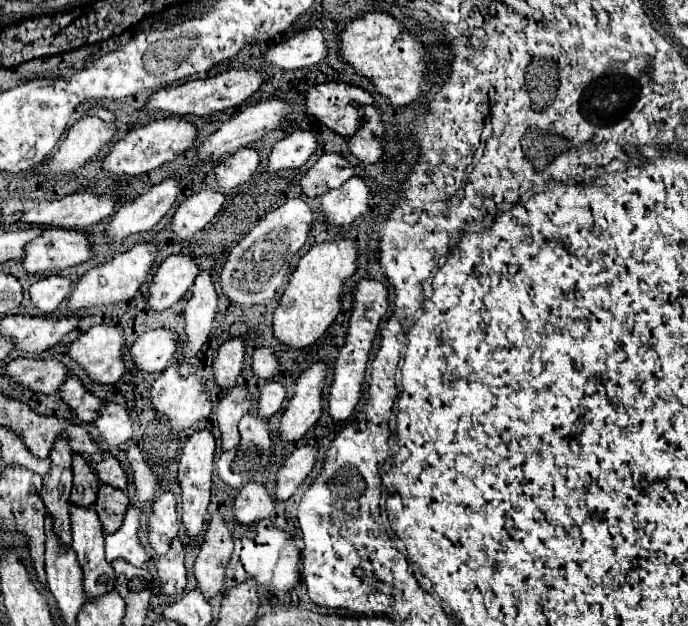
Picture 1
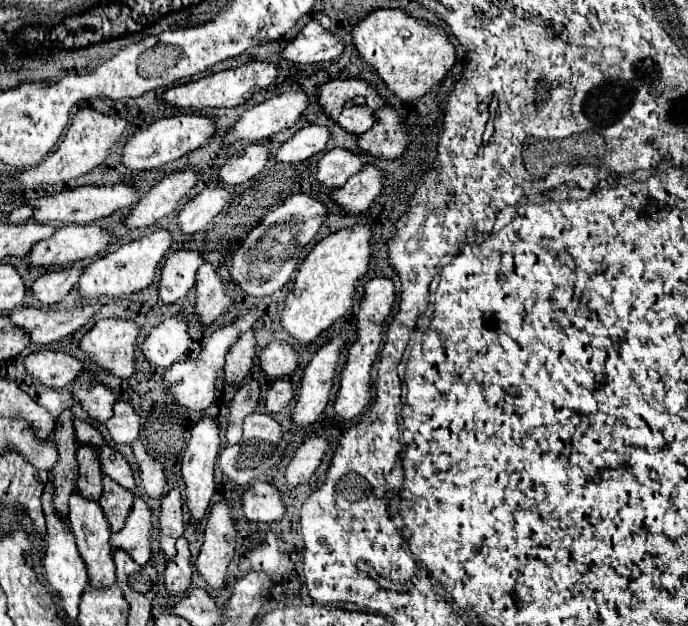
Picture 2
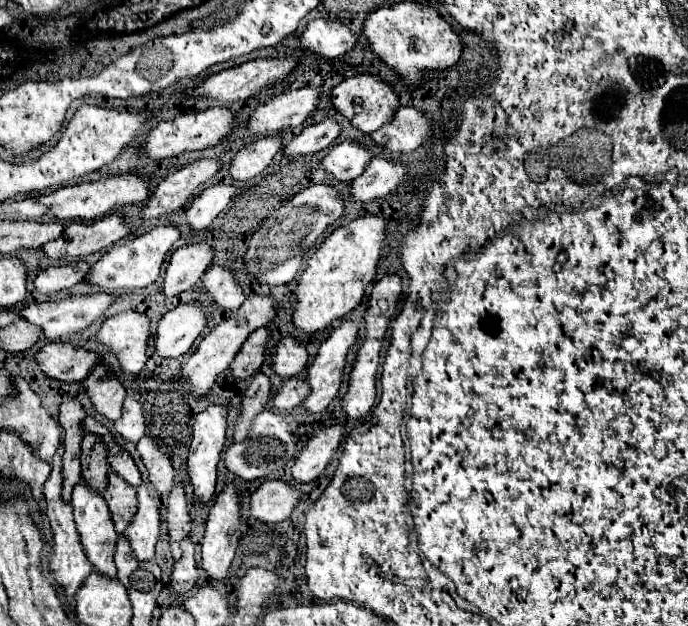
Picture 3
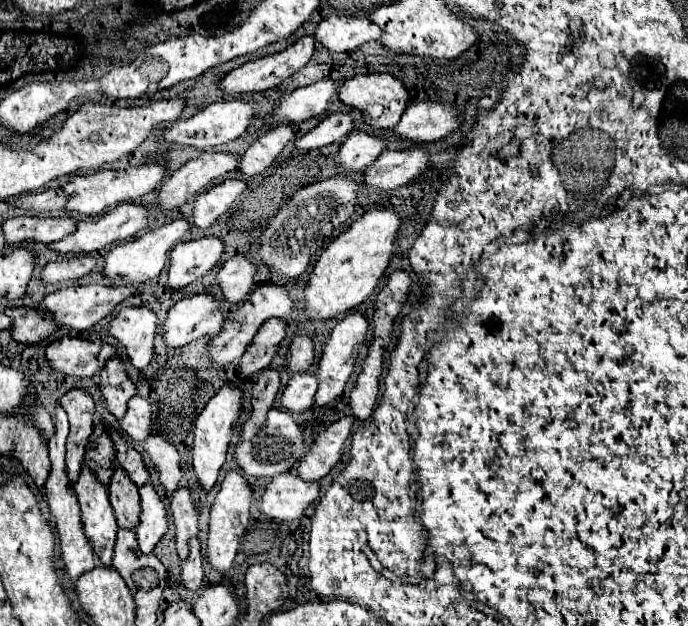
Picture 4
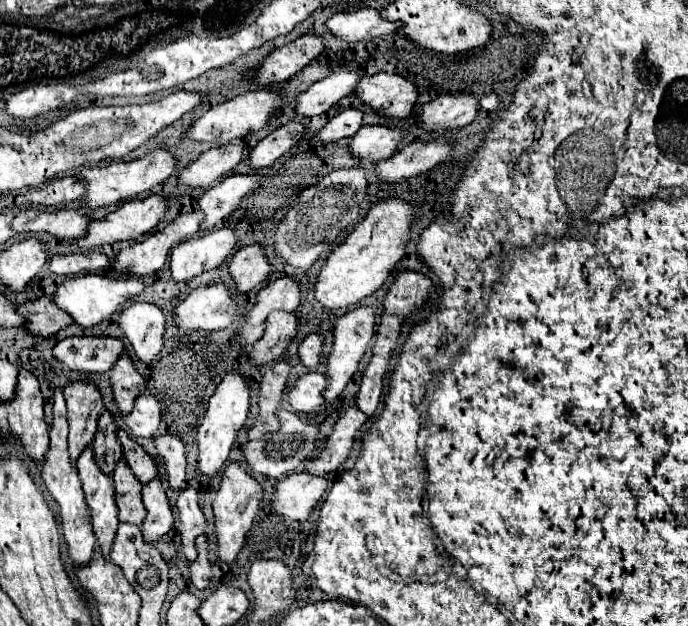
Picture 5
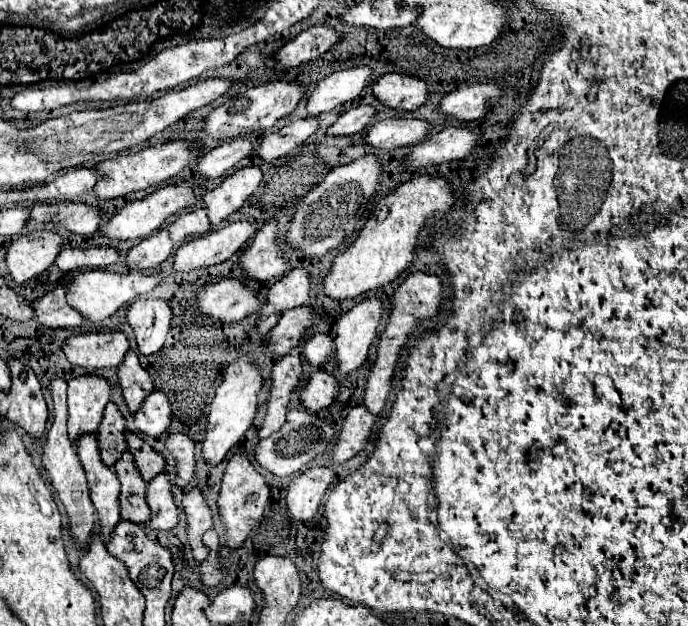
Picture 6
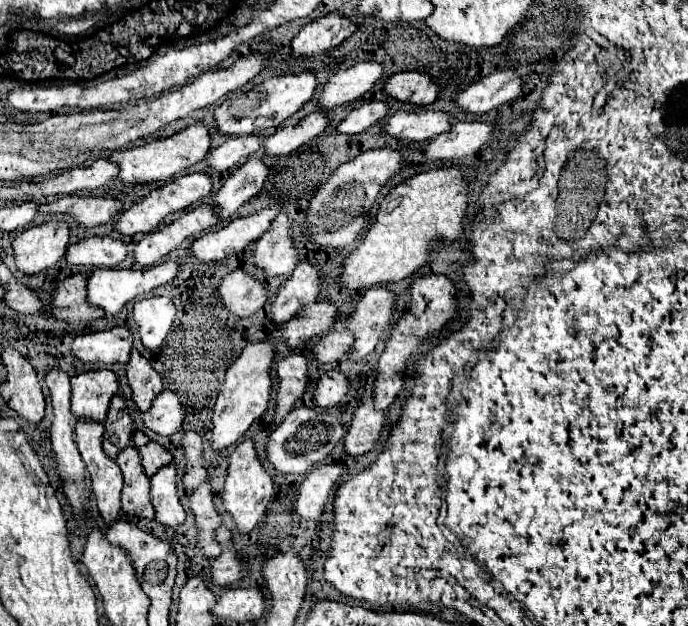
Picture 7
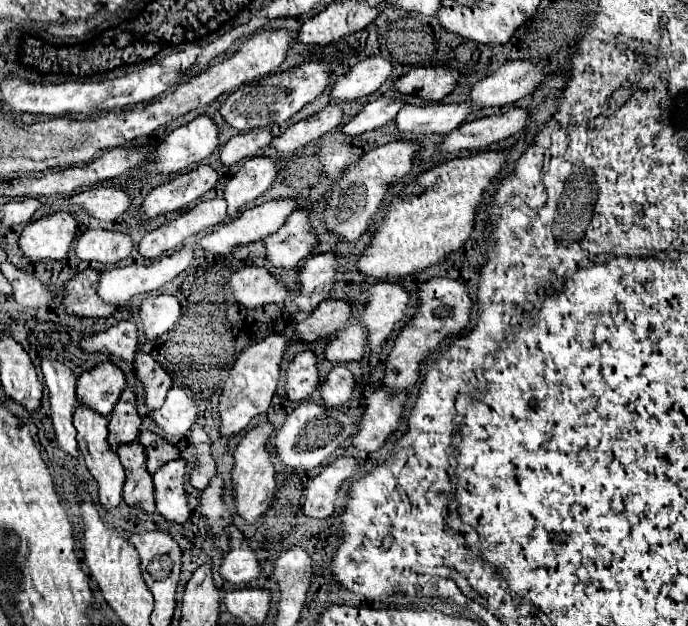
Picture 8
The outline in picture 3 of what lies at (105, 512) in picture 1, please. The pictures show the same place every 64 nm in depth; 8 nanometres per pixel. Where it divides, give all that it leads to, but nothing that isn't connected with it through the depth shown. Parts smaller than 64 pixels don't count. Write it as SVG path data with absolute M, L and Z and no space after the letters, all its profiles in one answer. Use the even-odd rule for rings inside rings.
M110 472L104 500L106 500L108 510L112 514L116 532L122 534L122 530L130 524L130 520L136 514L136 488L128 486L126 482L122 482L122 478L116 478Z

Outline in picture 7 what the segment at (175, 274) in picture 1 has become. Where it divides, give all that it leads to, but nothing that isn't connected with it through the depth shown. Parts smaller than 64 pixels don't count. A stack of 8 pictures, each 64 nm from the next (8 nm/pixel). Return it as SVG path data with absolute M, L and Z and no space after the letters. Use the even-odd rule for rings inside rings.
M264 208L244 218L236 218L224 228L196 238L188 248L188 254L200 262L220 262L232 254L238 254L270 230L270 224L278 212L278 208Z

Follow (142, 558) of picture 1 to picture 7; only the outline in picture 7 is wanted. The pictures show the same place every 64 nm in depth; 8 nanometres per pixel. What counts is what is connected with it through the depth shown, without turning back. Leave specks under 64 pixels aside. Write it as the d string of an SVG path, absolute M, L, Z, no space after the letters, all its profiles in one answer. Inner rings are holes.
M172 464L164 466L150 478L150 482L152 482L150 496L152 496L152 506L156 510L156 520L162 526L170 526L170 528L184 524L186 512L178 500L178 492L176 492L178 474L174 466Z

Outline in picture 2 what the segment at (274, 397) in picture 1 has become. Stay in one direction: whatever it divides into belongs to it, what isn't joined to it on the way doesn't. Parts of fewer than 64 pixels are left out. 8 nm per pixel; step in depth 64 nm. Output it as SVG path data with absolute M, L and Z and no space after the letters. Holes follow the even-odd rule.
M276 380L270 384L270 390L264 398L264 410L266 414L278 414L284 410L292 398L296 396L296 388L288 380Z

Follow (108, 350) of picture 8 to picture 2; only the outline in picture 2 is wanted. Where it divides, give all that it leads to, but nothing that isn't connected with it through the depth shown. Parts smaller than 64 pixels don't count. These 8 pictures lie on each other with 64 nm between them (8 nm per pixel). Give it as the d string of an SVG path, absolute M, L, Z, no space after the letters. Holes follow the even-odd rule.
M40 350L24 358L24 368L46 388L66 388L76 380L82 364L64 352Z

